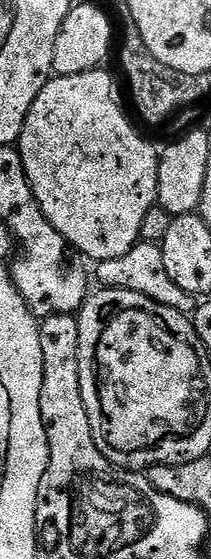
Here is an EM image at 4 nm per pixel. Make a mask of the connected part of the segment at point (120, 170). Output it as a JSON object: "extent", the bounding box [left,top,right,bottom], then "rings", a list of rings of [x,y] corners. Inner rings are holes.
{"extent":[16,68,159,263],"rings":[[[101,68],[84,71],[80,75],[51,76],[44,91],[40,91],[40,95],[36,95],[36,103],[32,103],[32,107],[28,111],[28,119],[24,119],[24,131],[16,146],[18,154],[22,156],[28,183],[36,195],[44,215],[50,220],[52,227],[56,227],[56,231],[60,231],[60,235],[66,240],[66,244],[71,250],[79,249],[84,256],[91,257],[91,262],[94,263],[104,259],[120,259],[120,255],[132,251],[132,247],[137,245],[140,240],[140,223],[144,223],[144,215],[148,215],[148,211],[155,208],[158,200],[159,154],[156,149],[154,153],[153,147],[134,130],[133,123],[126,118],[126,113],[122,110],[122,97],[118,94],[118,85],[114,82],[113,75],[106,72],[105,68]]]}

